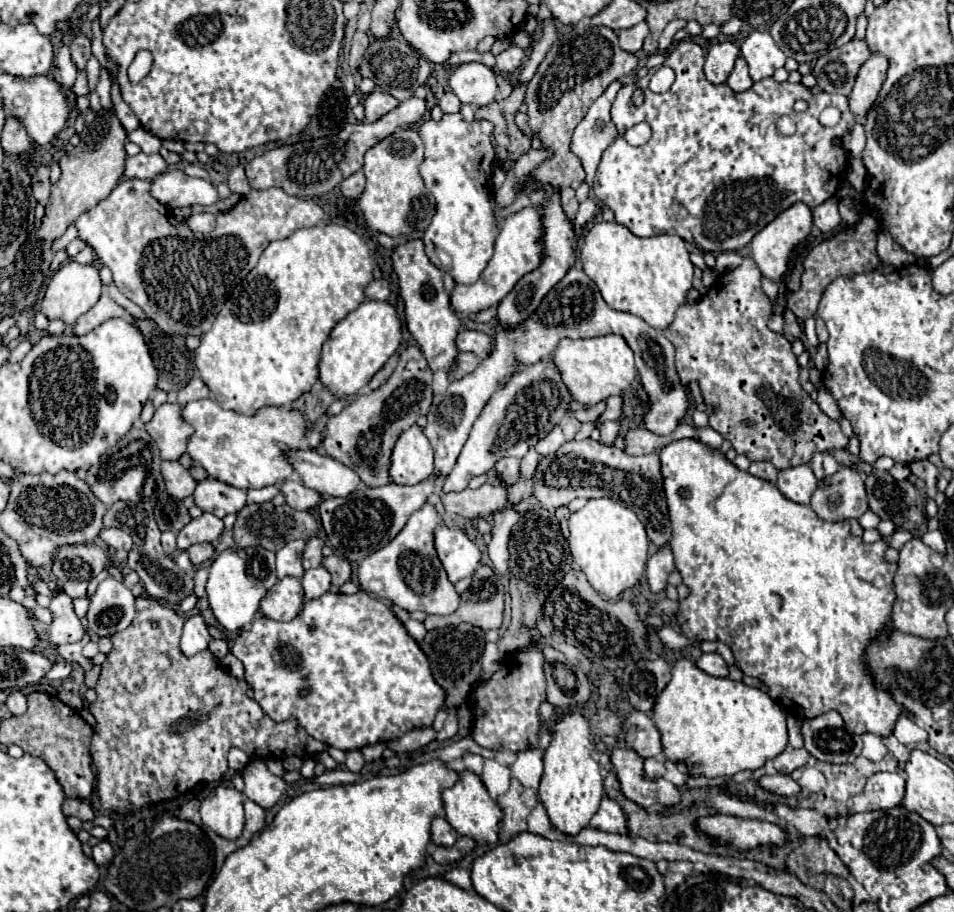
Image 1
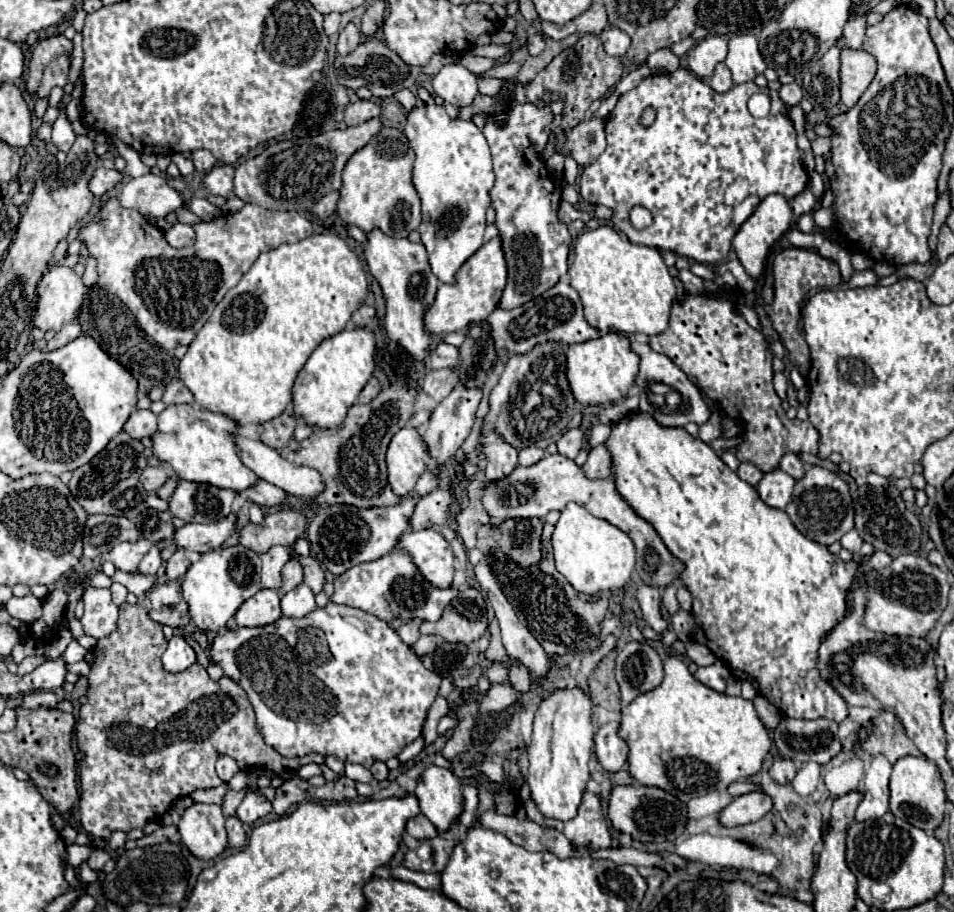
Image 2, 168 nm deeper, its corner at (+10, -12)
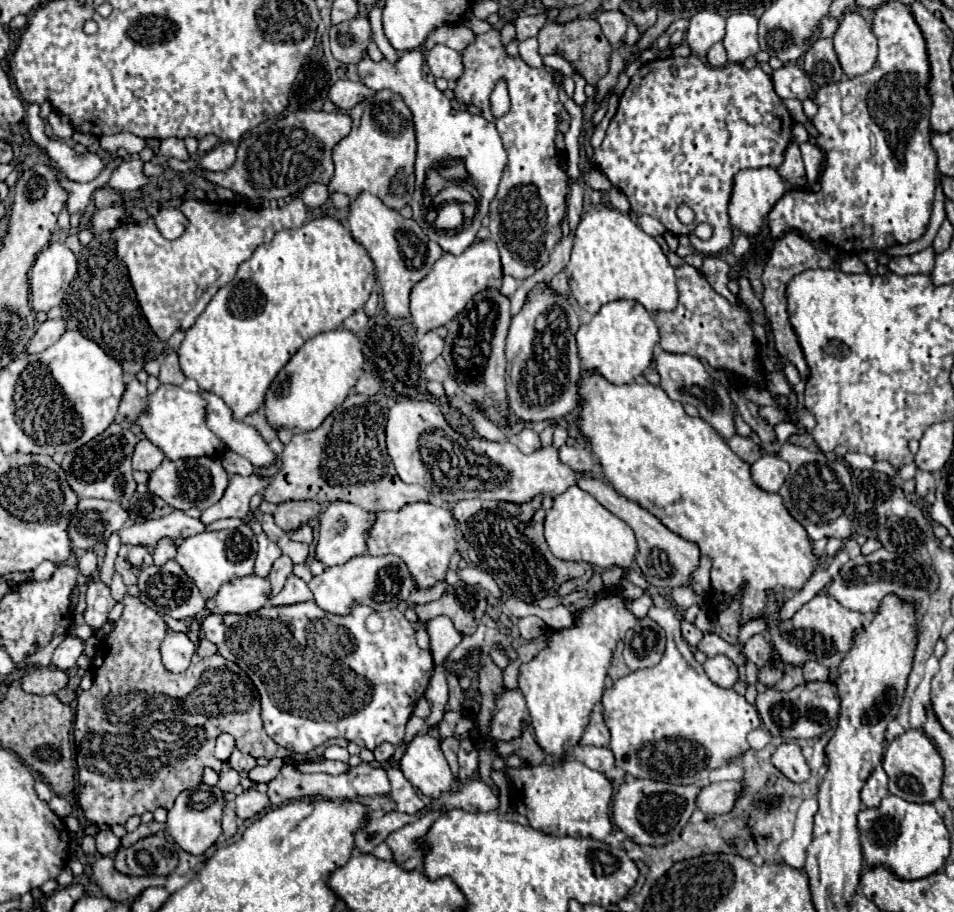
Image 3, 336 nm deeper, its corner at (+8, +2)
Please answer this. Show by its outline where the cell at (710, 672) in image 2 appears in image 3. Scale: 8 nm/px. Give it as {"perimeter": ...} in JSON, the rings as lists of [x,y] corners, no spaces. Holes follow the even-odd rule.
{"perimeter":[[[722,654],[714,656],[714,658],[708,658],[706,664],[704,664],[704,670],[706,670],[708,678],[720,688],[732,688],[738,680],[736,664]]]}

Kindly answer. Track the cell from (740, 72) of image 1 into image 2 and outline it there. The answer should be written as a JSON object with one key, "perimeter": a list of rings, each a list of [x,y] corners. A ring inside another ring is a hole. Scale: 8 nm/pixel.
{"perimeter":[[[718,64],[718,66],[716,66],[716,72],[714,72],[712,80],[710,80],[710,86],[712,86],[716,92],[720,92],[720,94],[724,94],[726,90],[730,90],[730,88],[734,86],[732,76],[730,76],[730,70],[728,70],[726,64]]]}

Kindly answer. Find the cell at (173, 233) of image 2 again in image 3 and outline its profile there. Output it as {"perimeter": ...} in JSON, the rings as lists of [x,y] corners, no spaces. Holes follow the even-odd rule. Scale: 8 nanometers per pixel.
{"perimeter":[[[162,208],[154,216],[154,224],[166,240],[174,240],[174,238],[182,236],[182,232],[186,230],[188,218],[178,208]]]}

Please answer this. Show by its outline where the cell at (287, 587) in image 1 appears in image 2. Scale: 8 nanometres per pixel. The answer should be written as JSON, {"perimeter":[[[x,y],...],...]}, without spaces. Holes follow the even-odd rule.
{"perimeter":[[[260,590],[248,598],[236,612],[238,626],[268,626],[282,616],[278,590]]]}

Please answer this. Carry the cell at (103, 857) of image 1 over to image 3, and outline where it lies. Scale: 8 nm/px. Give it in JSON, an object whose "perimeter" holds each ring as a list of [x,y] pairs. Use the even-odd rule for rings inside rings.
{"perimeter":[[[104,828],[96,834],[96,848],[100,854],[114,854],[120,848],[120,838],[114,836],[110,828]]]}

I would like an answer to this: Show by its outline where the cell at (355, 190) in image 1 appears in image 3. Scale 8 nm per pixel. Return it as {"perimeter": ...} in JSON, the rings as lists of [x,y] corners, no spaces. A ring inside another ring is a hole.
{"perimeter":[[[310,184],[308,188],[304,188],[302,192],[302,202],[308,206],[308,208],[316,208],[316,206],[322,206],[326,200],[328,200],[328,188],[324,184]]]}

